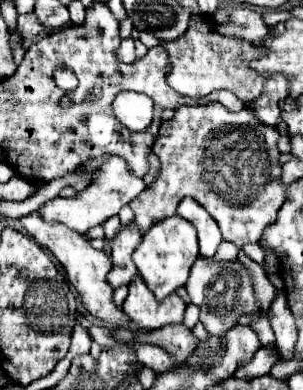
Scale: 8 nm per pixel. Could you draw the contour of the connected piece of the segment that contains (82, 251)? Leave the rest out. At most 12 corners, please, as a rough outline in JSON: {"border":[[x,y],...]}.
{"border":[[39,210],[19,222],[53,252],[83,306],[113,326],[129,322],[111,300],[111,258]]}

